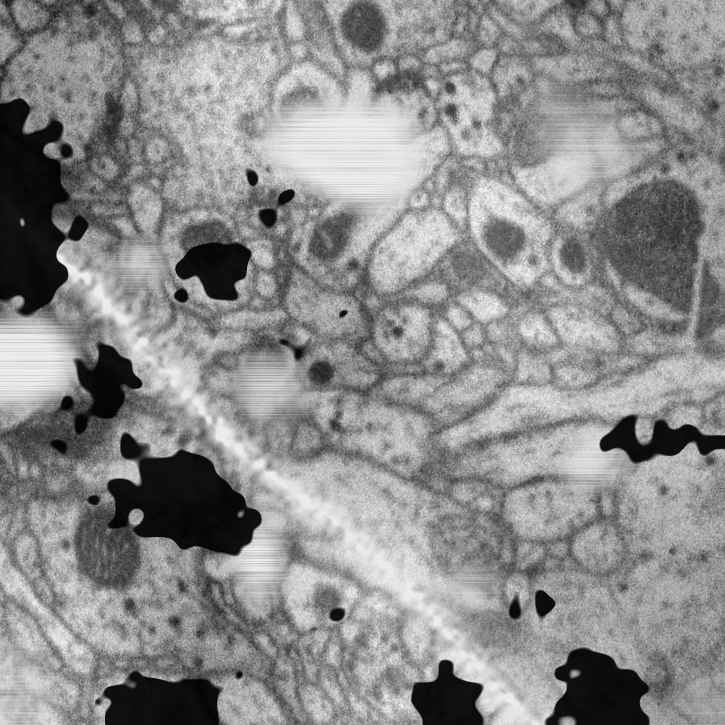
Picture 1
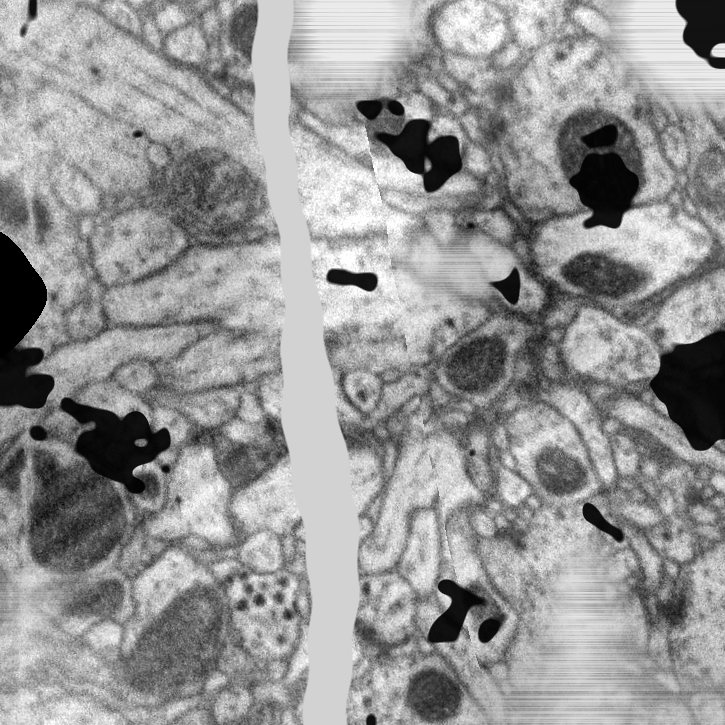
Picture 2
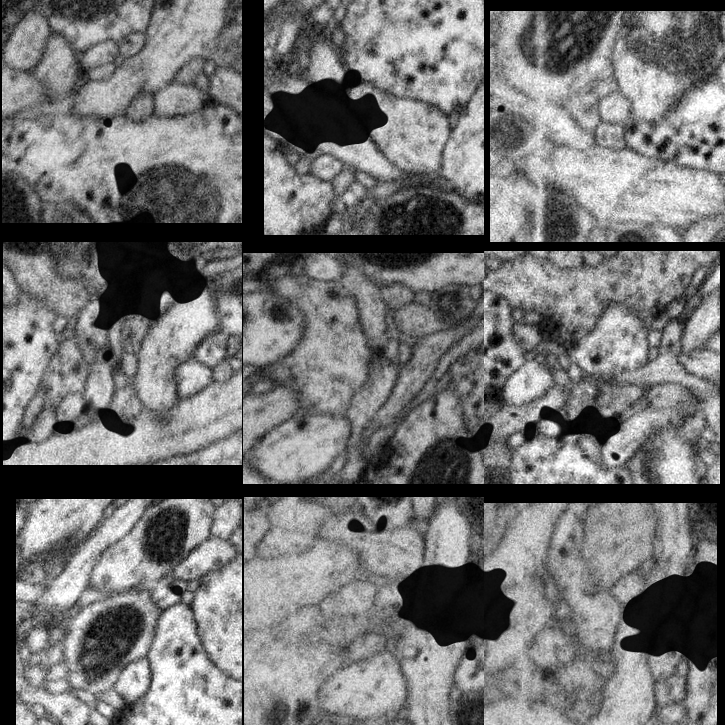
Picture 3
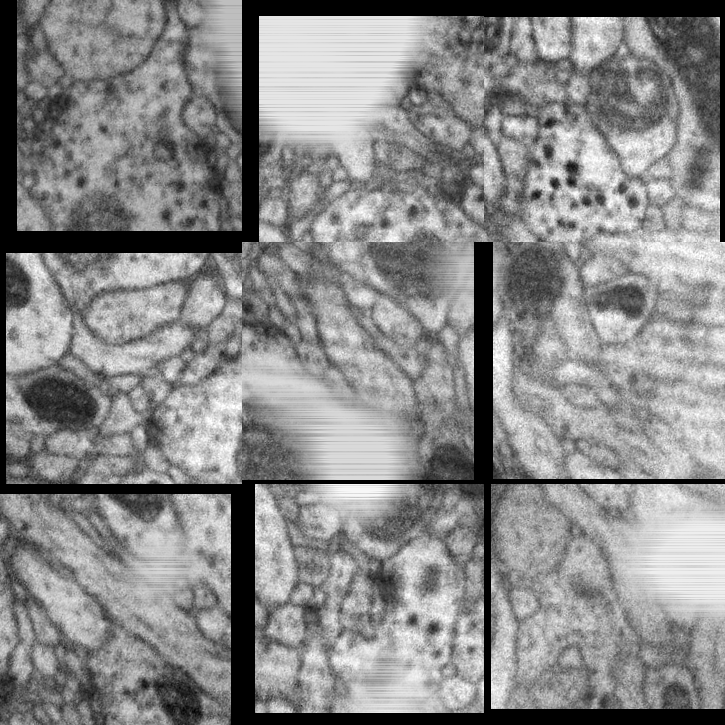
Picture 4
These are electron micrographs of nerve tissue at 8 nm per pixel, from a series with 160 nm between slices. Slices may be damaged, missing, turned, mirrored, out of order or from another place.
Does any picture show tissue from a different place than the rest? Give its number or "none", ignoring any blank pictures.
none

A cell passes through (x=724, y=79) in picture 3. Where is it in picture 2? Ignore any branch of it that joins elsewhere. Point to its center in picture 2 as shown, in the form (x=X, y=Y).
(x=261, y=607)

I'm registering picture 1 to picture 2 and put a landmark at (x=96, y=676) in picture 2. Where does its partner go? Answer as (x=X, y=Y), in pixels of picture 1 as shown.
(x=651, y=80)

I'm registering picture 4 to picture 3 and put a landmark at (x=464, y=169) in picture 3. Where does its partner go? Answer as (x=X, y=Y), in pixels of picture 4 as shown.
(x=43, y=339)

